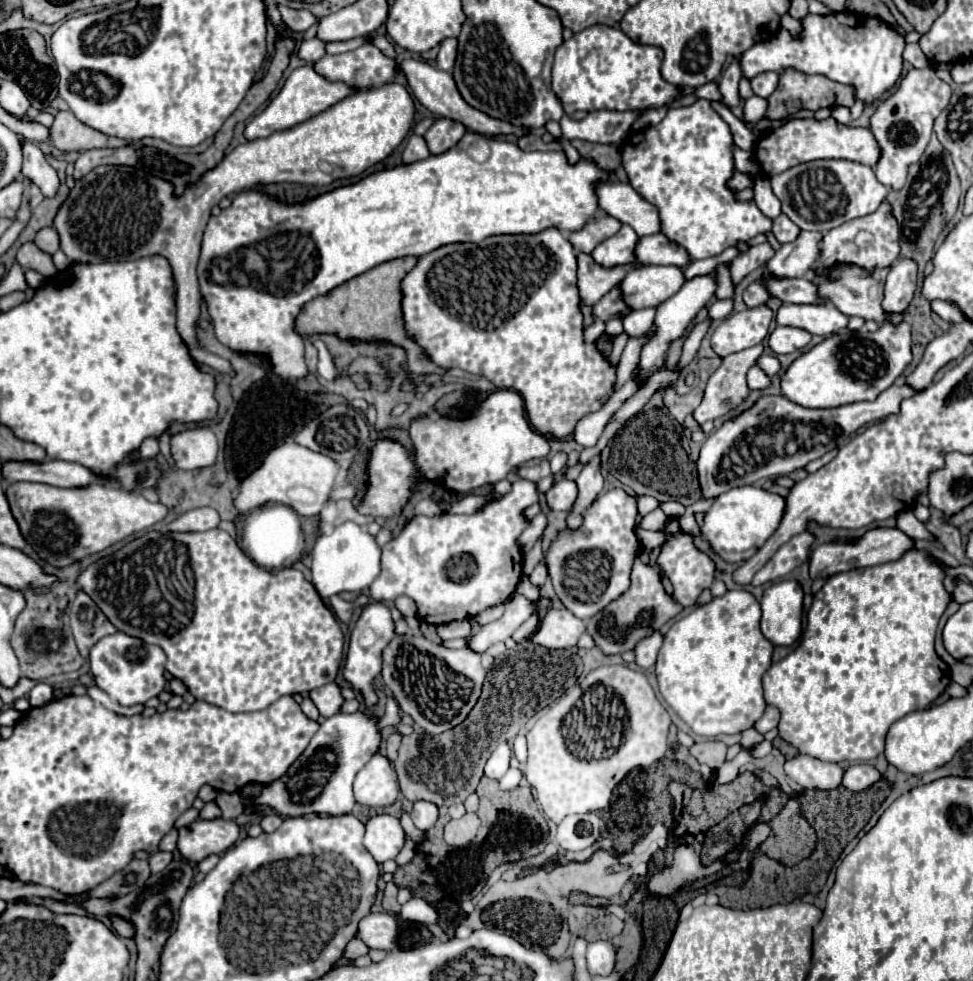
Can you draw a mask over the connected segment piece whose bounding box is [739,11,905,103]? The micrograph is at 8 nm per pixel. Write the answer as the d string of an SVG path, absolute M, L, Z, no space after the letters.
M841 11L825 17L807 15L803 19L801 41L791 39L791 35L785 29L779 29L779 33L773 39L747 49L739 57L739 65L743 69L743 75L749 79L763 71L781 71L787 67L795 67L803 73L821 73L833 81L853 85L857 97L865 103L871 103L899 81L903 65L903 47L903 37L897 35L881 19L863 13Z

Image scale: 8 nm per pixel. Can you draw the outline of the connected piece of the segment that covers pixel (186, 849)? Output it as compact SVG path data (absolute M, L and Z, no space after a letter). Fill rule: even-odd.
M197 819L197 821L193 821L191 825L179 829L177 851L181 853L181 857L183 857L185 861L199 863L199 861L203 861L205 857L209 857L209 855L213 855L213 853L221 855L221 853L227 851L237 839L239 839L239 827L237 827L235 821L225 821L225 819L203 821L203 819Z

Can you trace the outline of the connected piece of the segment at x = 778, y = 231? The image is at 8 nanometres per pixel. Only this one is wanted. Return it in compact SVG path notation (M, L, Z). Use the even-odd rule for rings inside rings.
M779 215L775 221L773 221L773 227L771 227L771 233L775 235L775 239L783 245L783 243L789 243L793 241L797 235L799 235L799 227L787 217L787 215Z

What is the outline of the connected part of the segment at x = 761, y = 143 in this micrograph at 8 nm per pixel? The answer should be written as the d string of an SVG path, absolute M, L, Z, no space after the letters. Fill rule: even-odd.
M815 117L789 119L781 127L761 137L755 145L755 161L765 177L773 177L799 163L807 163L815 159L849 159L873 167L879 159L879 147L869 129L839 125L833 117L827 117L823 121Z

